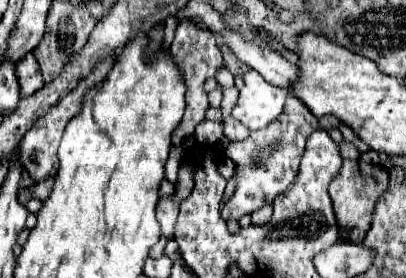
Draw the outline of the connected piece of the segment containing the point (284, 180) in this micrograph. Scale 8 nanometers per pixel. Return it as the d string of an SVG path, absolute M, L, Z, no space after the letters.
M290 94L288 102L284 104L284 114L280 114L280 118L272 122L272 126L252 132L246 140L230 142L226 156L236 164L236 188L230 200L224 204L222 218L238 220L244 214L260 210L264 204L272 204L278 194L284 194L298 174L300 158L308 136L318 128L318 118L312 116L312 112L302 102L298 102L296 96Z

